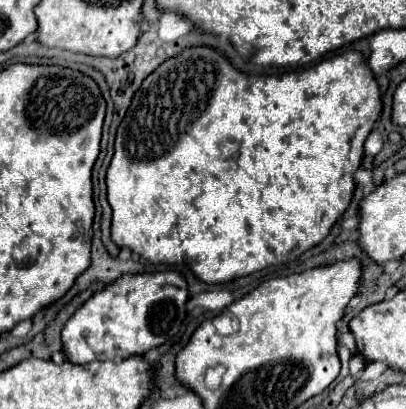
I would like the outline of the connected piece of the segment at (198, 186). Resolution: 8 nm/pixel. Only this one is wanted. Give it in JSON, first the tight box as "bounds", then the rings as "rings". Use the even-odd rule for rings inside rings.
{"bounds":[106,47,382,283],"rings":[[[192,47],[172,57],[160,65],[152,75],[148,75],[142,87],[136,91],[132,105],[128,107],[126,117],[122,119],[116,131],[114,157],[106,171],[106,187],[108,187],[108,203],[112,207],[112,241],[122,249],[130,249],[140,255],[148,263],[162,265],[180,265],[186,263],[190,271],[204,283],[226,283],[254,271],[260,271],[270,265],[282,265],[304,251],[320,243],[338,217],[348,209],[352,193],[354,193],[354,171],[360,167],[364,155],[364,141],[370,135],[376,119],[380,117],[382,101],[378,83],[364,61],[364,57],[356,51],[346,51],[342,55],[334,55],[323,59],[312,67],[296,69],[288,75],[272,75],[272,77],[250,77],[244,75],[224,59],[222,53],[210,47]]]}

